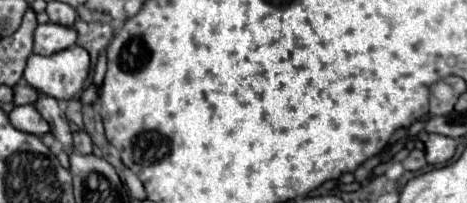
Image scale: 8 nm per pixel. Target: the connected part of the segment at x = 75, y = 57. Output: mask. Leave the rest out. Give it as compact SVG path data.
M73 45L49 57L31 55L23 77L33 89L59 101L67 101L83 91L89 67L89 53L83 47Z

